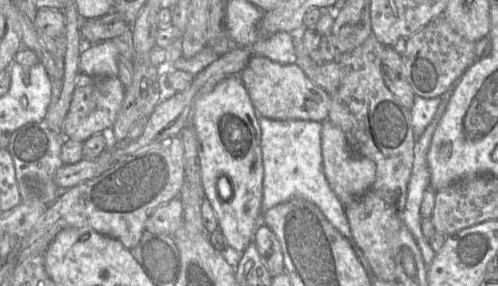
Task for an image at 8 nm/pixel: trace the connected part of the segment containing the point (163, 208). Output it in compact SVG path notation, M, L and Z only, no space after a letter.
M176 197L154 209L146 221L145 230L154 234L173 235L183 225L183 205L181 199Z

